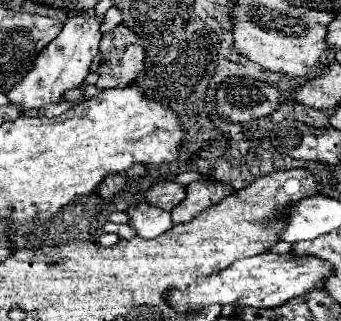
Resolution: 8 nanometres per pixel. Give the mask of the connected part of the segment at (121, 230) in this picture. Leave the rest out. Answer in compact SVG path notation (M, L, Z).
M107 222L107 224L103 226L103 230L105 230L105 232L115 232L119 238L125 238L125 240L137 236L135 228L131 228L129 224L113 224L113 222Z

